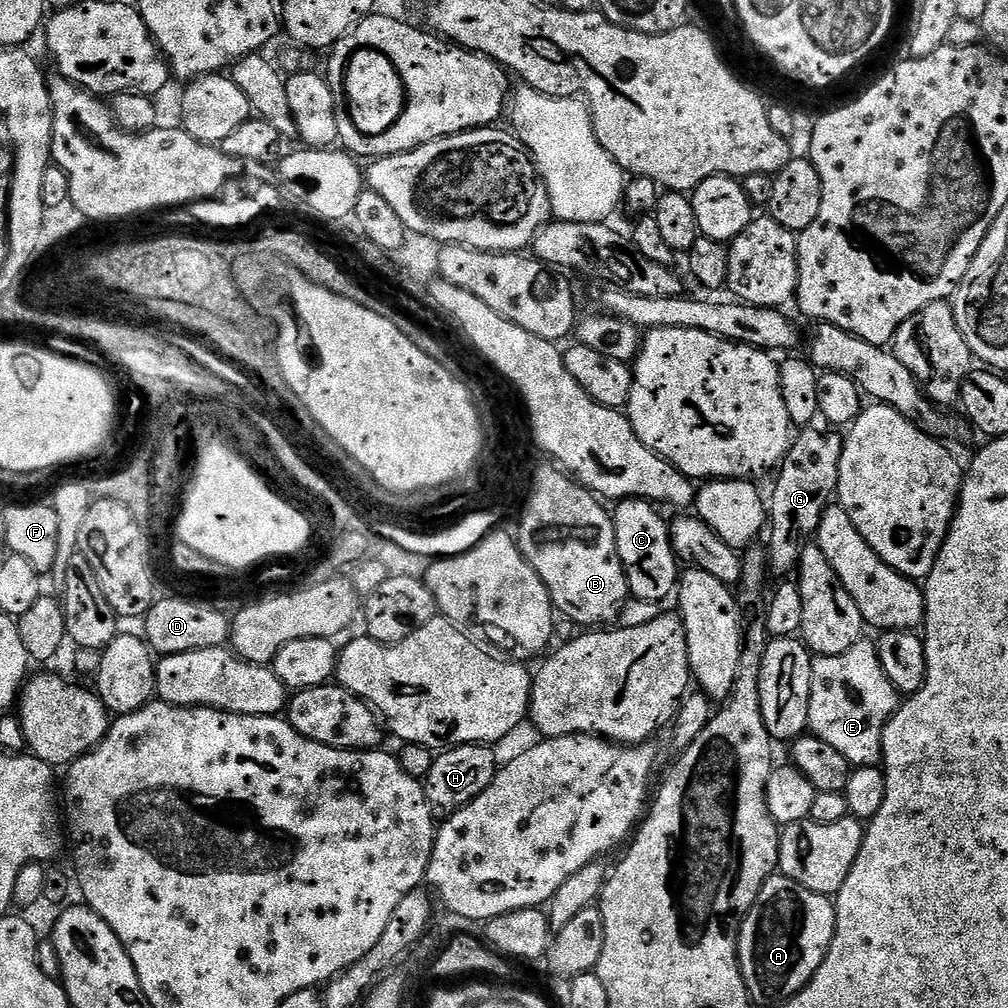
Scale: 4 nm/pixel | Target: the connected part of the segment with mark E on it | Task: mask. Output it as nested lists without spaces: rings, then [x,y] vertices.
[[[862,638],[854,646],[850,646],[850,650],[846,650],[837,656],[816,656],[812,662],[812,689],[810,690],[810,714],[808,715],[809,729],[826,742],[830,742],[830,746],[834,746],[834,750],[838,750],[838,754],[842,754],[854,766],[876,766],[882,760],[882,734],[884,727],[888,725],[888,719],[896,713],[898,707],[898,693],[896,688],[890,682],[890,678],[886,678],[886,670],[882,670],[882,662],[878,658],[878,650],[875,643],[868,638]]]

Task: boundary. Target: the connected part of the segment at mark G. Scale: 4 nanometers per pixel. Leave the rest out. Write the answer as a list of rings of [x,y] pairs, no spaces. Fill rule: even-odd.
[[[824,422],[799,429],[778,465],[772,500],[770,496],[770,527],[766,532],[768,567],[773,577],[797,571],[802,550],[809,547],[822,522],[822,514],[830,507],[838,486],[838,466],[844,449],[844,436],[836,432],[839,431],[830,430]]]

